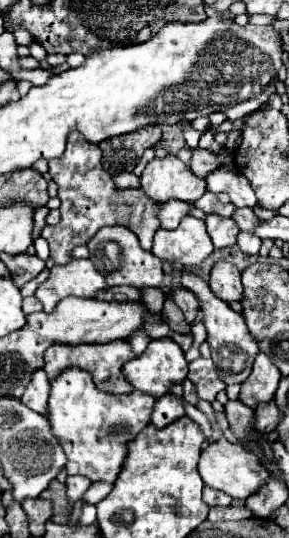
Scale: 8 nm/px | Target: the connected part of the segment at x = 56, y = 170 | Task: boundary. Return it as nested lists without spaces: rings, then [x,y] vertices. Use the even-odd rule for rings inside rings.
[[[71,132],[71,136],[67,138],[65,154],[61,158],[49,160],[49,174],[53,176],[53,182],[58,186],[61,222],[57,226],[47,224],[41,236],[49,242],[55,264],[67,264],[67,260],[71,260],[71,250],[75,246],[87,244],[101,226],[113,226],[113,224],[121,224],[133,230],[143,250],[147,252],[151,250],[153,234],[155,230],[159,230],[157,204],[149,200],[141,188],[137,190],[115,188],[111,174],[103,170],[99,146],[87,144],[83,136],[79,136],[79,132]]]

